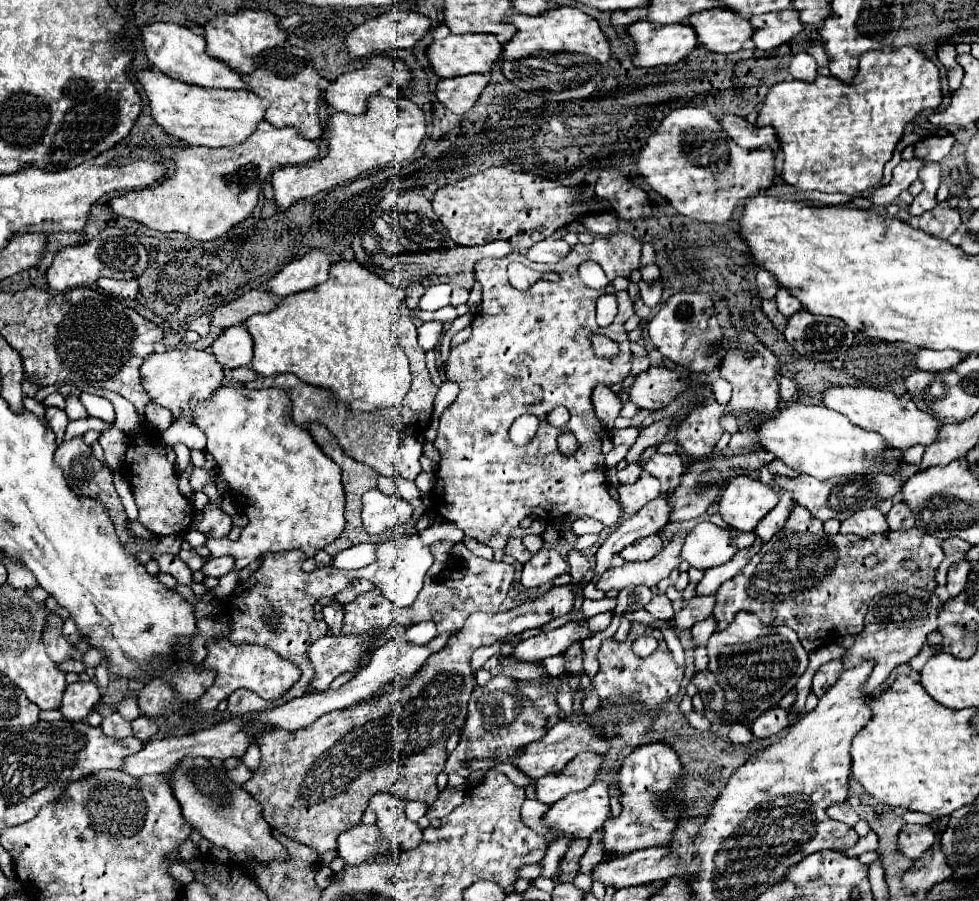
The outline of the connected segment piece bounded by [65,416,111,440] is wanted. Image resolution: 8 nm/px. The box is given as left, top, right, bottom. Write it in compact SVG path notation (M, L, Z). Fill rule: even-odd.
M81 418L81 420L73 420L69 422L67 426L67 432L65 432L65 440L71 440L71 438L77 438L77 436L83 436L87 430L97 430L97 432L105 432L107 428L111 428L111 424L99 420L99 418Z

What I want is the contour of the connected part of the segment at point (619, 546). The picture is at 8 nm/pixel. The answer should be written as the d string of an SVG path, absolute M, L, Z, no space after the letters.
M669 492L659 494L655 500L645 504L643 510L639 510L635 516L623 520L617 526L617 530L605 538L605 542L599 546L599 550L595 554L595 558L597 558L595 574L597 576L601 572L605 572L607 568L611 568L613 554L621 552L625 546L633 544L639 538L657 534L659 528L667 524L667 518L669 518L669 512L671 512L671 508L667 504L667 496L669 496Z

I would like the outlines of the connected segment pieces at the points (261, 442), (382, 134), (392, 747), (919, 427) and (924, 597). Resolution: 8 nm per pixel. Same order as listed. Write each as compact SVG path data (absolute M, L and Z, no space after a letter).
M221 386L221 390L217 390L209 400L195 400L191 404L195 424L207 436L207 452L213 454L217 462L217 474L229 484L231 492L235 492L237 508L249 518L249 524L243 528L239 540L210 538L205 544L209 556L233 556L235 568L241 570L265 552L299 548L311 558L319 548L339 538L345 528L345 494L341 484L341 470L321 452L319 446L315 446L311 434L291 420L291 400L285 390Z
M375 94L369 98L369 110L361 116L351 116L345 112L337 112L329 120L327 140L329 154L321 160L313 160L311 164L301 166L285 166L273 172L273 190L275 202L279 208L289 208L291 204L311 198L321 190L331 190L337 184L347 180L355 180L361 172L369 168L387 166L387 162L403 162L415 154L421 140L425 138L427 122L421 106L411 102L409 98L391 100L383 94Z
M571 550L567 554L571 586L551 588L541 598L533 602L525 602L501 614L485 614L477 612L471 614L463 628L449 636L443 650L431 654L429 662L409 680L401 694L381 694L379 698L371 698L369 702L361 702L357 706L335 710L321 716L311 726L289 732L281 728L269 728L257 732L257 746L261 750L259 768L251 774L251 778L243 784L243 788L261 804L263 818L279 830L285 830L289 838L295 838L301 844L315 848L319 854L337 848L337 836L361 822L361 816L369 804L369 798L377 792L389 792L401 800L421 800L431 806L437 796L439 788L435 784L437 774L443 770L447 760L445 744L449 736L463 728L467 716L467 704L475 690L475 672L471 668L471 656L481 646L491 646L505 636L519 634L527 628L539 628L555 616L567 614L573 608L573 586L587 574L589 560L583 552Z
M833 386L825 390L823 402L827 408L845 414L855 426L861 426L863 430L873 430L879 432L889 446L895 450L907 450L915 444L929 446L937 442L939 434L939 422L931 414L919 410L913 400L901 400L893 392L887 390L877 390L877 388L867 388L867 386Z
M899 584L893 592L877 594L869 610L865 614L865 628L861 634L855 636L855 644L845 650L841 658L843 670L849 670L865 660L875 660L873 674L865 682L865 692L873 692L879 688L891 674L891 670L903 662L909 662L913 656L919 654L921 646L925 644L925 636L937 630L937 612L941 610L941 602L935 594L919 590L915 586Z

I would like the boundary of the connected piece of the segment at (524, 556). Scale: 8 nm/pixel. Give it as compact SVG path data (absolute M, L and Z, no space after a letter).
M509 538L507 546L505 546L505 554L513 556L513 558L515 558L517 562L521 562L521 564L525 564L525 562L531 558L531 552L525 550L521 538Z

